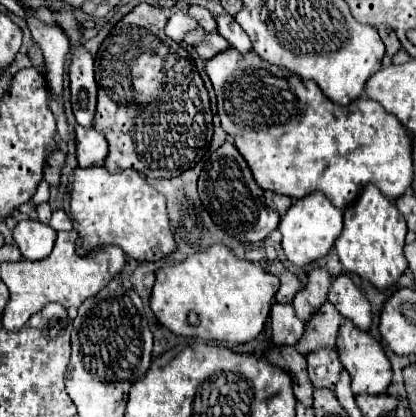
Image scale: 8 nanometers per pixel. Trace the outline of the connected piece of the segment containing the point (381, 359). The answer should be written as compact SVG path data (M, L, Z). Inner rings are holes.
M344 321L340 327L340 333L338 333L338 355L340 355L344 369L352 377L354 395L360 395L360 393L382 395L382 393L386 393L386 389L392 381L390 361L382 349L382 345L370 333L356 329L356 325L352 325L352 321Z

